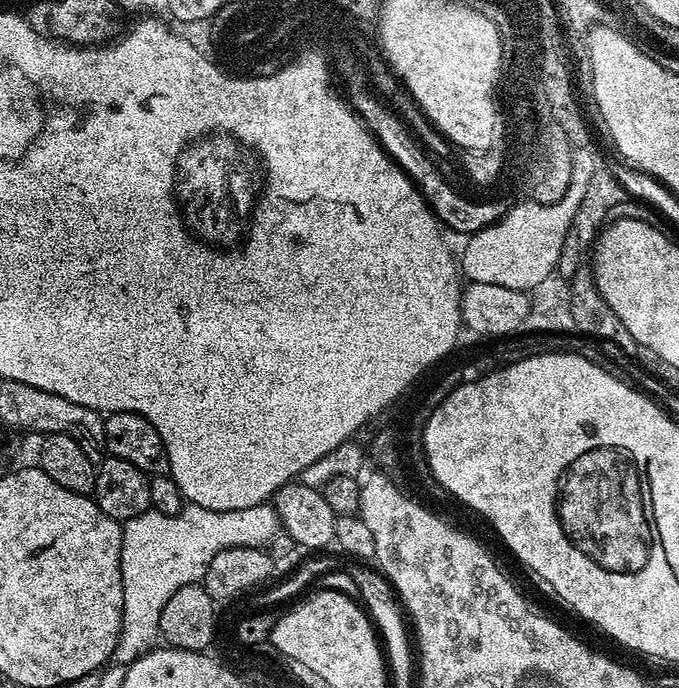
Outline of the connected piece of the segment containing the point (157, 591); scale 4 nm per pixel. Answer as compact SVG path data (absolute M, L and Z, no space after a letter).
M184 506L184 509L176 516L176 521L172 524L172 540L176 543L176 548L180 551L180 556L160 556L160 516L156 510L143 512L138 518L125 520L122 524L124 537L122 538L122 586L124 587L124 602L122 604L122 630L120 631L120 644L116 648L115 659L121 660L124 666L130 665L139 656L144 655L157 643L160 636L160 619L162 618L162 606L170 602L174 595L174 590L182 586L200 584L204 579L208 563L215 556L222 554L222 550L231 548L256 548L256 540L248 540L244 532L232 532L228 528L232 520L228 520L225 512L215 512L205 508L195 506Z

